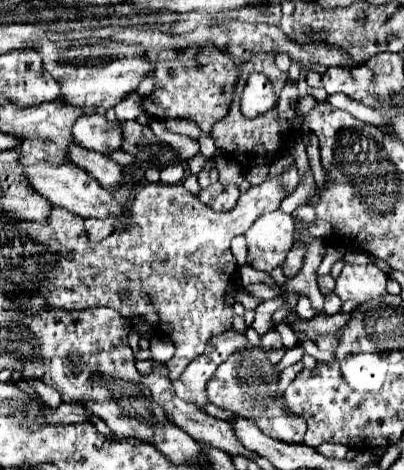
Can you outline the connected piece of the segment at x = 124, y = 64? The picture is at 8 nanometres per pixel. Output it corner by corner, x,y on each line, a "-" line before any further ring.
123,58
123,60
111,60
103,62
101,66
81,66
71,64
71,72
65,78
59,78
61,82
61,100
67,100
71,106
91,108
99,106
103,112
117,106
125,96
137,92
141,80
153,70
153,66
145,58

